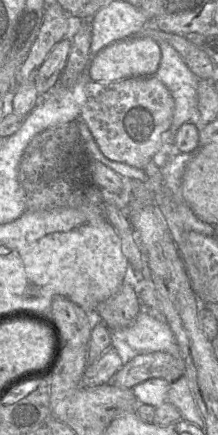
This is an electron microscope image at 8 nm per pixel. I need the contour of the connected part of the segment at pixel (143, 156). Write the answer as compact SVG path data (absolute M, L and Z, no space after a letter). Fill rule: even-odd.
M154 75L131 77L115 82L92 82L85 86L86 100L79 115L106 158L143 169L152 160L161 137L172 122L174 99Z

